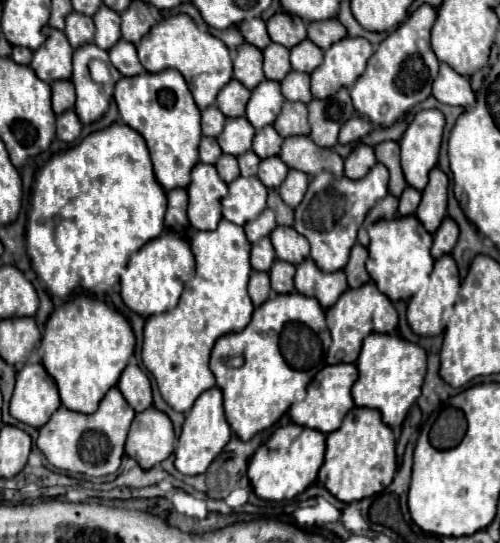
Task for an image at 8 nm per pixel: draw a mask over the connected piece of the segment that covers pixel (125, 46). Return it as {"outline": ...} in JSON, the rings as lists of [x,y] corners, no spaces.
{"outline":[[[123,38],[109,50],[109,58],[111,58],[111,64],[123,76],[135,76],[135,74],[143,74],[145,72],[145,68],[141,66],[141,62],[137,58],[135,44],[131,44],[131,42],[123,40]]]}

